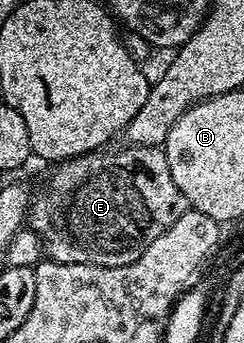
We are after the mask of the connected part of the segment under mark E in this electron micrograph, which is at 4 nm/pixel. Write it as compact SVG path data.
M124 145L121 151L101 149L76 159L55 164L56 172L48 188L30 203L30 227L44 243L44 255L54 263L73 263L91 267L121 267L130 265L146 253L150 241L158 241L182 213L190 208L182 189L170 177L170 165L159 147Z

